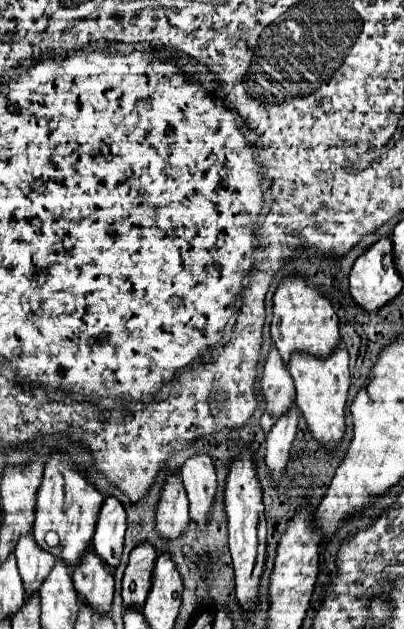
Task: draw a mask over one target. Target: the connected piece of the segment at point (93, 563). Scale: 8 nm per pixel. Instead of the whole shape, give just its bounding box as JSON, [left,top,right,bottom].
[73,548,115,612]

